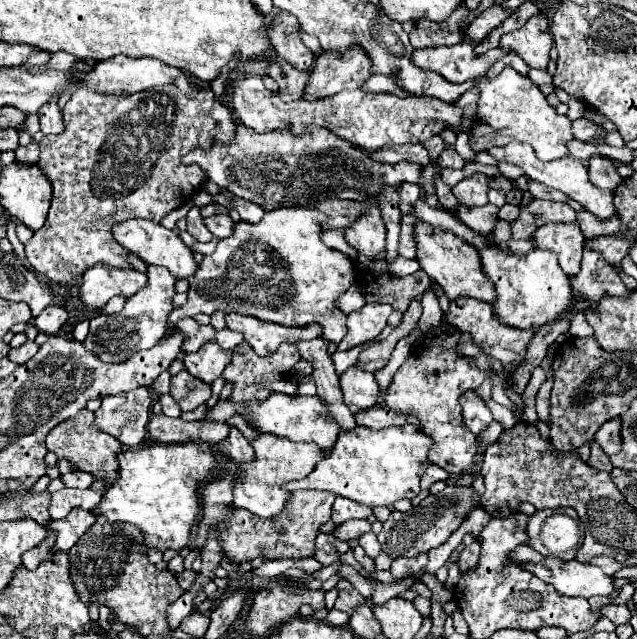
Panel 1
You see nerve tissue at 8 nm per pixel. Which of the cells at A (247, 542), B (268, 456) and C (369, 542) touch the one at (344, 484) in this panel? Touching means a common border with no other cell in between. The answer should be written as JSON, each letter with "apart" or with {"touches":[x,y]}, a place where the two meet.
{"A":{"touches":[315,490]},"B":{"touches":[302,477]},"C":"apart"}

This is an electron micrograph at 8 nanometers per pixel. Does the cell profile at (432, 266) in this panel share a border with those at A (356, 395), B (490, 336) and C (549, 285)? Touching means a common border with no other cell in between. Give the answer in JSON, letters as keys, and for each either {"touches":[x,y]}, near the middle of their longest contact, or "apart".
{"A":"apart","B":{"touches":[470,297]},"C":{"touches":[486,276]}}

